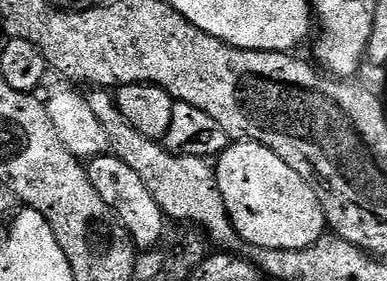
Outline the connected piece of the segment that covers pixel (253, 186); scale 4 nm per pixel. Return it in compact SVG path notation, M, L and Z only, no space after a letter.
M229 142L227 149L215 160L214 170L218 189L222 193L222 203L228 210L234 229L250 245L258 245L266 249L306 249L314 245L326 234L324 210L318 201L318 193L278 157L266 145L261 143Z

